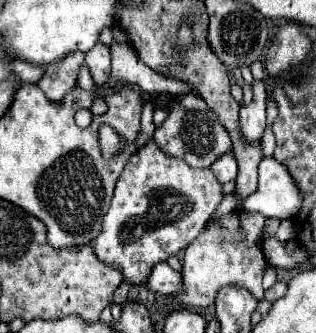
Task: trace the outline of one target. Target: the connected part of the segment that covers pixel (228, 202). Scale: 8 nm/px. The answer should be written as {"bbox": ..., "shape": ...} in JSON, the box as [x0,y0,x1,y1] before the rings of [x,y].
{"bbox":[209,193,237,223],"shape":[[[231,193],[229,197],[225,197],[221,203],[219,203],[219,207],[215,209],[215,213],[211,215],[211,219],[209,219],[209,223],[215,219],[219,219],[219,217],[223,217],[223,215],[227,215],[227,213],[231,213],[233,211],[233,207],[237,207],[237,197],[235,197],[235,193]]]}

